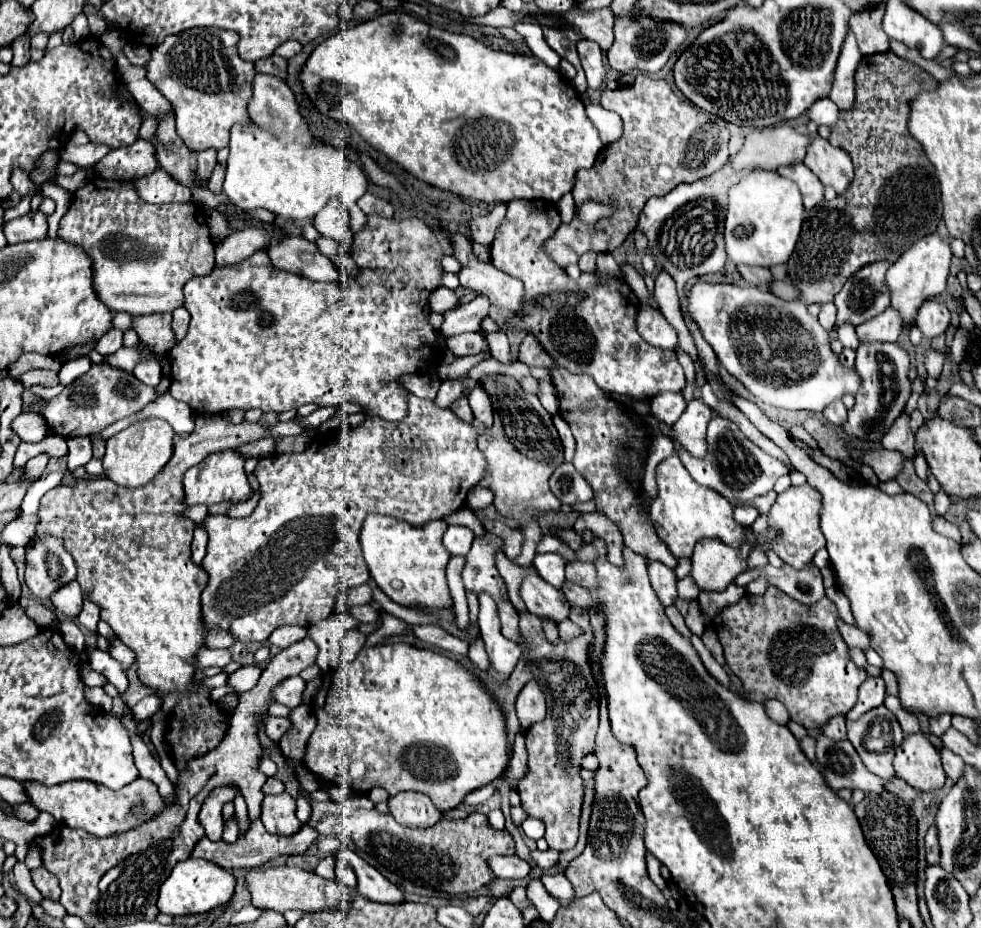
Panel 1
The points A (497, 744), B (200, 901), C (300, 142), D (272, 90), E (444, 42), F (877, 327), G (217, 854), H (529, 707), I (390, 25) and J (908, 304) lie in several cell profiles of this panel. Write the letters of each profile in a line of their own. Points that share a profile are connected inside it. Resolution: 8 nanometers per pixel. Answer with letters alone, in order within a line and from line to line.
A
B
C D
E I
F
G
H
J

